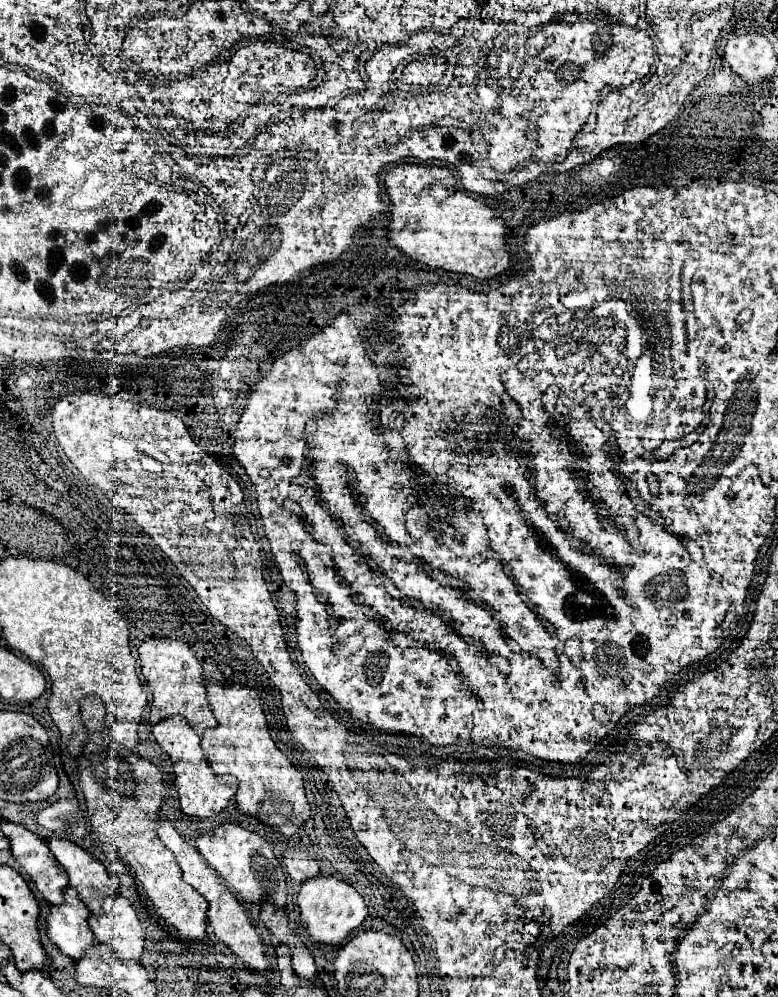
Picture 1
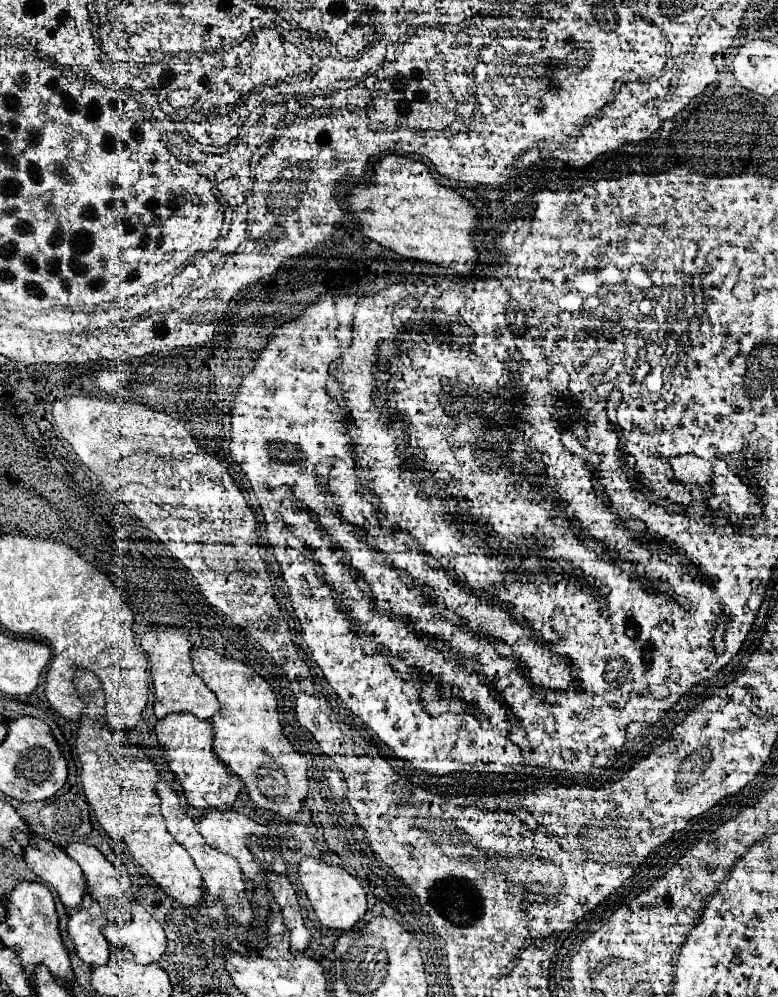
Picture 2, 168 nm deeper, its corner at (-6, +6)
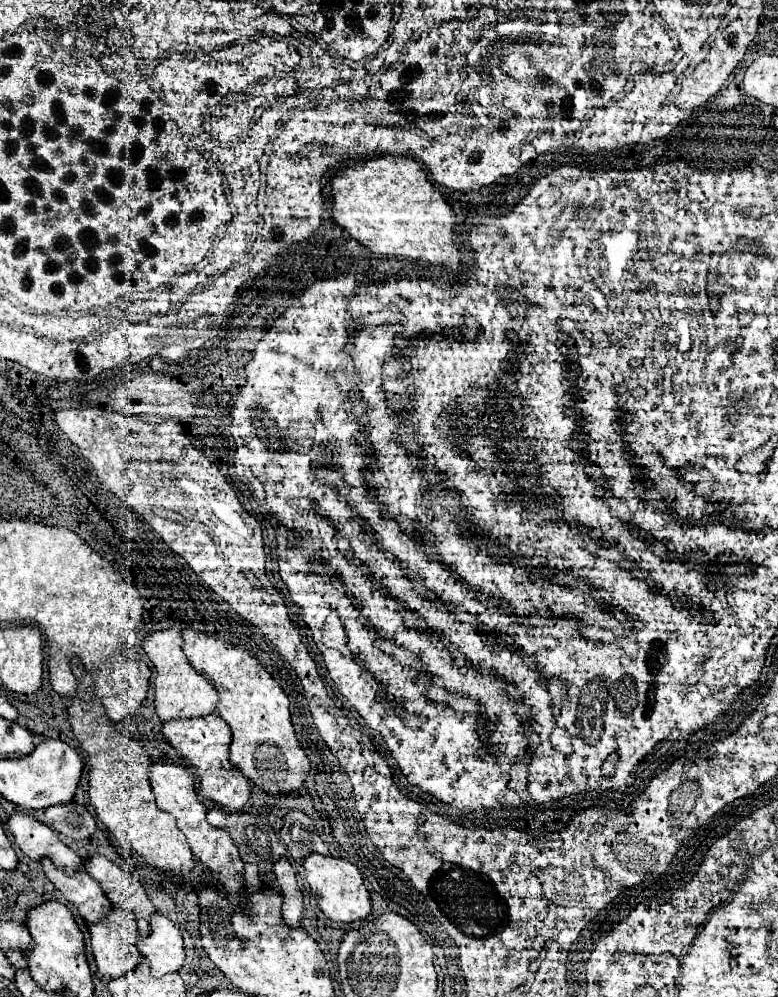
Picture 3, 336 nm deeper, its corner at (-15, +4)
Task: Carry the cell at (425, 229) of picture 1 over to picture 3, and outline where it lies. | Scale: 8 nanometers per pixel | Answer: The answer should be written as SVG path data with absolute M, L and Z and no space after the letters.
M376 157L366 163L358 163L338 173L332 179L332 197L334 211L332 219L340 227L344 227L356 241L366 245L374 253L396 255L404 259L426 259L436 265L442 265L452 271L462 271L460 251L454 243L454 219L456 213L452 205L442 197L442 193L426 179L420 163L412 157Z

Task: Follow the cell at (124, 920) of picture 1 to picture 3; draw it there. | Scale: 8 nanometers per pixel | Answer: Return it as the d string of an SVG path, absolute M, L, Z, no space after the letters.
M160 913L150 915L150 927L150 935L138 937L138 951L148 959L154 977L174 973L184 965L180 931L168 917Z

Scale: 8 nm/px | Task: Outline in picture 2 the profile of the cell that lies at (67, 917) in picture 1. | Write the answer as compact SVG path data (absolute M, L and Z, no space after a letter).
M85 895L81 911L69 917L69 925L67 925L69 937L75 943L77 957L89 967L107 965L111 959L109 941L101 933L105 925L107 925L107 917L91 895Z

